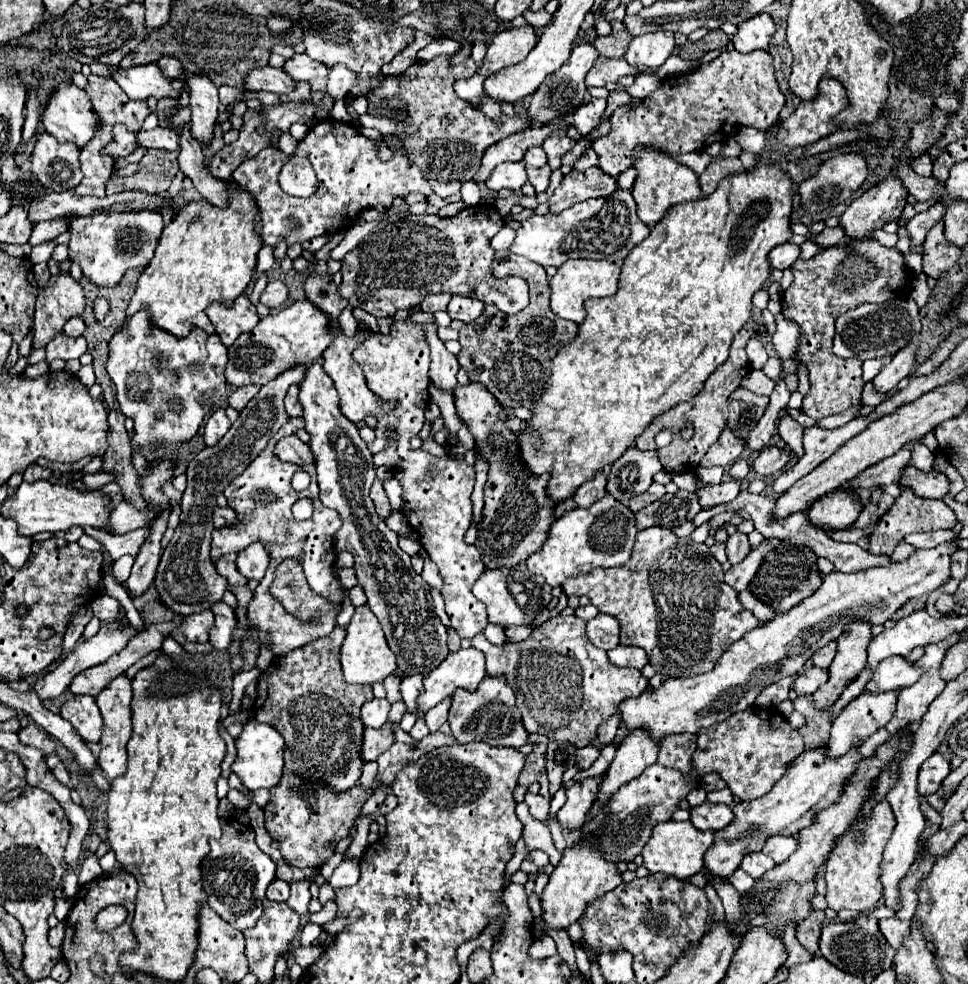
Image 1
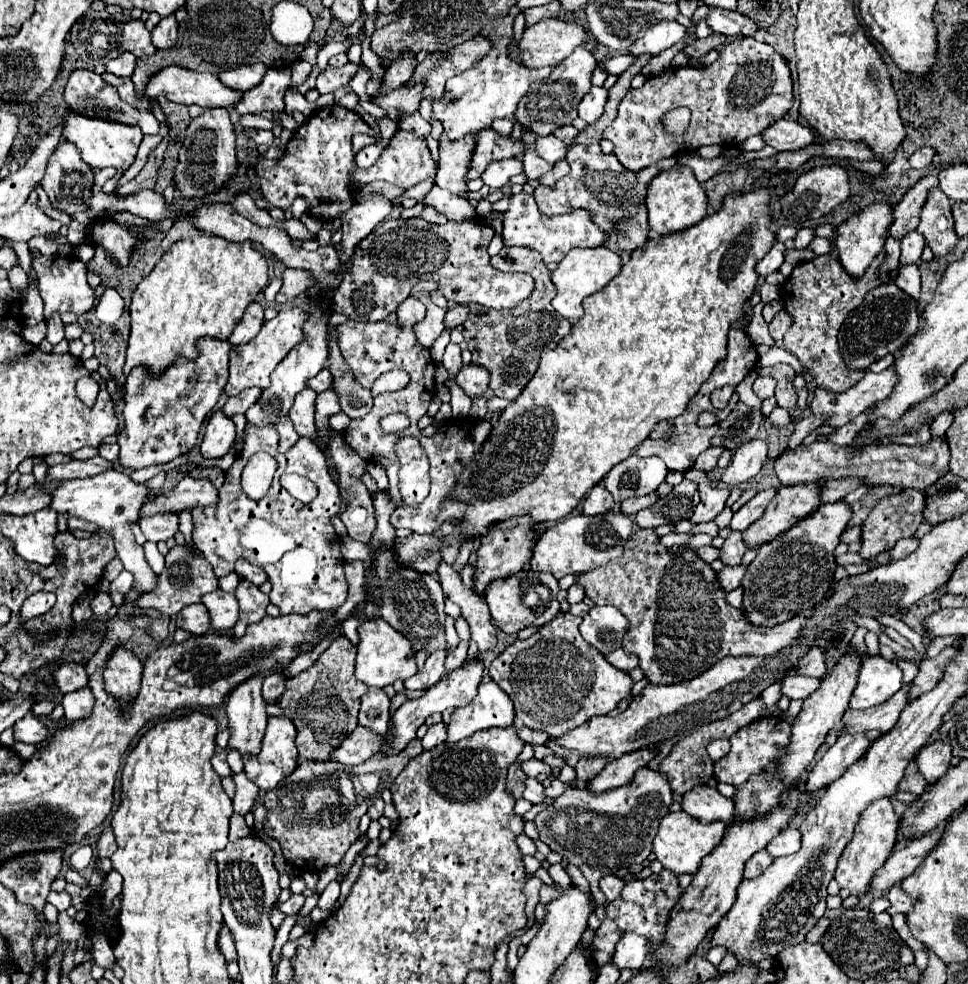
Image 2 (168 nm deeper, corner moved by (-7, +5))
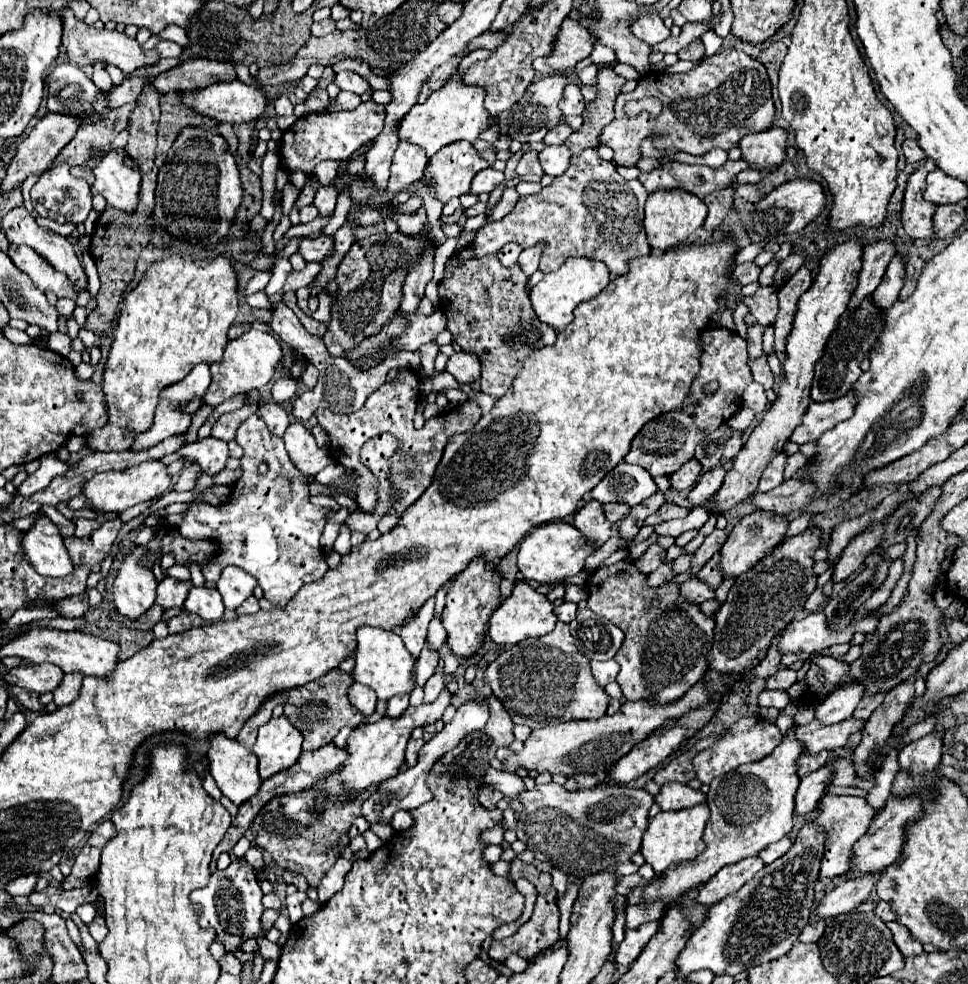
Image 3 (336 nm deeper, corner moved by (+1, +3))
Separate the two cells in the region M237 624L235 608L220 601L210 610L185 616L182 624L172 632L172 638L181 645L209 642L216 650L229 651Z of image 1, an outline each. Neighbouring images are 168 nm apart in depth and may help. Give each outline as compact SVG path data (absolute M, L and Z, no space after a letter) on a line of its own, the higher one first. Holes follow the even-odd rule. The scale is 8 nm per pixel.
M220 601L213 604L211 609L215 621L214 625L210 627L209 643L216 650L229 651L238 624L235 608Z
M212 609L185 616L182 624L172 632L172 638L181 645L189 642L206 644L209 642L210 627L214 625L214 621Z

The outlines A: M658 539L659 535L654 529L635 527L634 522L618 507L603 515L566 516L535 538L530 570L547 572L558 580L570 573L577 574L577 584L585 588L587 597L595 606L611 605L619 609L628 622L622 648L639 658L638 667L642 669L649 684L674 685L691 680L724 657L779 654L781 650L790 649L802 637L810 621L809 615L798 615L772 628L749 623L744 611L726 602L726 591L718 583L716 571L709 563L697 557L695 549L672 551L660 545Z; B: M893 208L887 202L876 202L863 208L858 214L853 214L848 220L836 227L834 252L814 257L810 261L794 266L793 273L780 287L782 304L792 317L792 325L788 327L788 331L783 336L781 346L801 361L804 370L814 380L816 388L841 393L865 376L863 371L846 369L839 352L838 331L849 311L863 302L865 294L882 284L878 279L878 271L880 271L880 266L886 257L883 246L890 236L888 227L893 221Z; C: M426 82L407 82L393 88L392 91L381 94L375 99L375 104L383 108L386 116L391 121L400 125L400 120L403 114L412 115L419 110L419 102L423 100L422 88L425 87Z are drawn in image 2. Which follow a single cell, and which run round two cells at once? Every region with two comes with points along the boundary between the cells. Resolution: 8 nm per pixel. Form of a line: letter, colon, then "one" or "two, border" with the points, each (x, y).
A: two, border (635, 527), (624, 541), (623, 549), (618, 556), (603, 566), (593, 567), (577, 575)
B: two, border (834, 252), (840, 266), (851, 277), (861, 276), (870, 263), (883, 252)
C: one

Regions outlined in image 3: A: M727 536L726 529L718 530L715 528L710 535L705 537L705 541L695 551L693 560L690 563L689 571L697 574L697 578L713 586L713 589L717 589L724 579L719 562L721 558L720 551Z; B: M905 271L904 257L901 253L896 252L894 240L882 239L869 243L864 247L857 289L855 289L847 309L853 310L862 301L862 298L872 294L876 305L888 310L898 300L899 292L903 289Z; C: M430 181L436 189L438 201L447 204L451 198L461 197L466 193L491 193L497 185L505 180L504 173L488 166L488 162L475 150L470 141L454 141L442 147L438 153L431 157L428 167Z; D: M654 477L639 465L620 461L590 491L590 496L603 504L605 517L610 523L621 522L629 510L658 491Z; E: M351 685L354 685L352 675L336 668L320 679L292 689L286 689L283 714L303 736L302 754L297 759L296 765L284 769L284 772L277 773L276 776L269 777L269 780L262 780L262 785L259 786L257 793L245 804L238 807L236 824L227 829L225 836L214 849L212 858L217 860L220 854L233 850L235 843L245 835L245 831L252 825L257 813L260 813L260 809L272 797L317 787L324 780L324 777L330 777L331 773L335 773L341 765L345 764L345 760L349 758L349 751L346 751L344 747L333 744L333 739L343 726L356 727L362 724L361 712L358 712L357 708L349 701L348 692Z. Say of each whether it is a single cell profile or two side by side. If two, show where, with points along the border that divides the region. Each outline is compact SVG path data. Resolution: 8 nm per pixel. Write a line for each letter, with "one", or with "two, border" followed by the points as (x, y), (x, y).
A: two, border (719, 553), (716, 552), (697, 574)
B: two, border (896, 252), (884, 270), (880, 283), (872, 293)
C: two, border (488, 166), (481, 169), (470, 180), (470, 191)
D: two, border (603, 504), (605, 502), (617, 501), (626, 502), (631, 507)
E: two, border (332, 742), (328, 742), (315, 750), (302, 752)

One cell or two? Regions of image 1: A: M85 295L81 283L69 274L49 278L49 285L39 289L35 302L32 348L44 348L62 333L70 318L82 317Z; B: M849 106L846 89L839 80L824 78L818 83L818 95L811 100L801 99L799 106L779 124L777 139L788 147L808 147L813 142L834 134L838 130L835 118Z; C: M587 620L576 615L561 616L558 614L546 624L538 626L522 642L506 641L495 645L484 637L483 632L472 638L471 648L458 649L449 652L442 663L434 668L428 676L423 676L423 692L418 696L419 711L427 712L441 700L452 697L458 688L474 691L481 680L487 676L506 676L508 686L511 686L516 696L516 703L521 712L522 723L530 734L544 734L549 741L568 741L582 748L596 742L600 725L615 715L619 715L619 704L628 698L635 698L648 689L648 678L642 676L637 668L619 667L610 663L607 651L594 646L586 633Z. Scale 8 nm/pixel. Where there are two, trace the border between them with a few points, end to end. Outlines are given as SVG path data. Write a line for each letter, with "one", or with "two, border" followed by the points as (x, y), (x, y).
A: one
B: one
C: two, border (472, 647), (476, 647), (484, 654), (484, 665), (487, 674)

